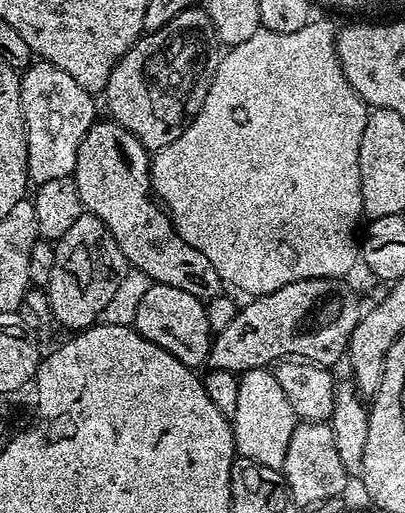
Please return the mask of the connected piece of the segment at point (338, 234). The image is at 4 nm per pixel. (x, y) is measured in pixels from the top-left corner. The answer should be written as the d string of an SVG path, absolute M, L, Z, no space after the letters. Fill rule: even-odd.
M310 20L303 28L299 28L299 32L271 32L262 28L255 32L255 36L251 36L251 40L243 40L242 42L230 45L222 53L219 68L215 68L215 76L211 80L211 88L207 92L207 100L203 100L203 108L199 108L199 112L195 115L193 121L190 122L188 128L185 129L183 136L179 136L179 140L175 140L171 144L159 148L152 155L149 163L149 180L152 193L167 207L167 213L173 219L173 227L176 228L177 234L183 236L183 240L187 240L187 244L191 244L191 248L203 252L203 256L207 256L207 260L211 260L211 265L215 267L215 272L219 272L221 281L226 287L234 286L235 289L249 294L245 296L270 294L271 292L275 292L275 288L283 288L283 284L291 284L295 280L307 280L308 278L344 279L346 276L349 276L345 274L351 273L353 265L358 265L359 262L359 226L357 230L357 221L362 221L363 218L361 208L361 181L359 180L359 140L363 136L363 128L369 119L369 110L367 109L367 104L355 92L355 88L351 88L347 76L343 74L343 68L337 59L335 26L332 26L329 22L317 21Z

